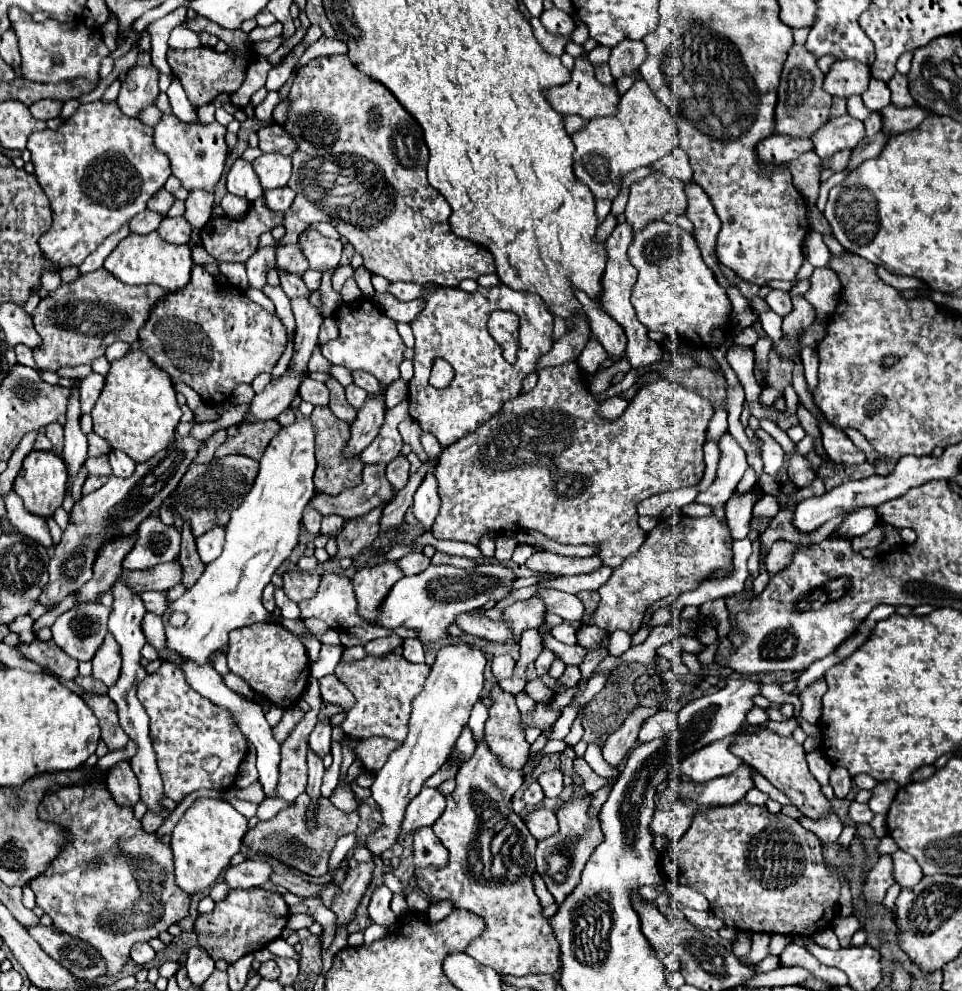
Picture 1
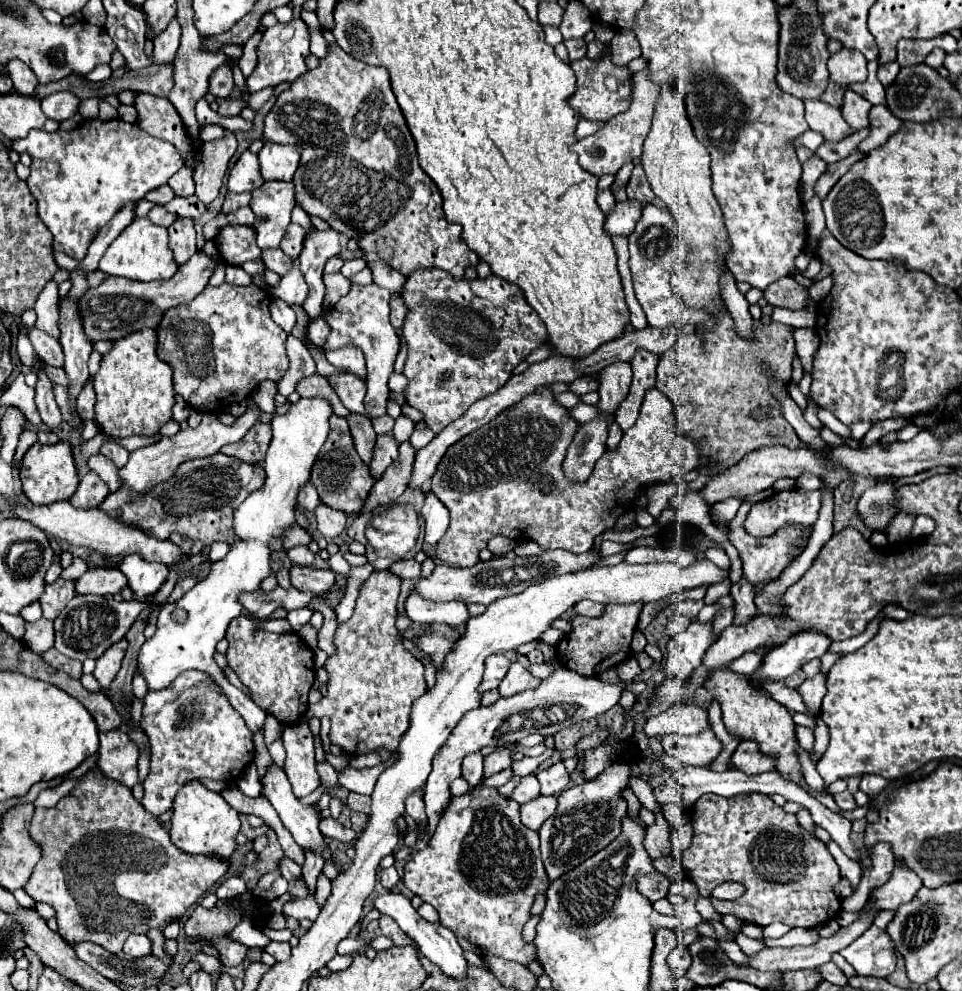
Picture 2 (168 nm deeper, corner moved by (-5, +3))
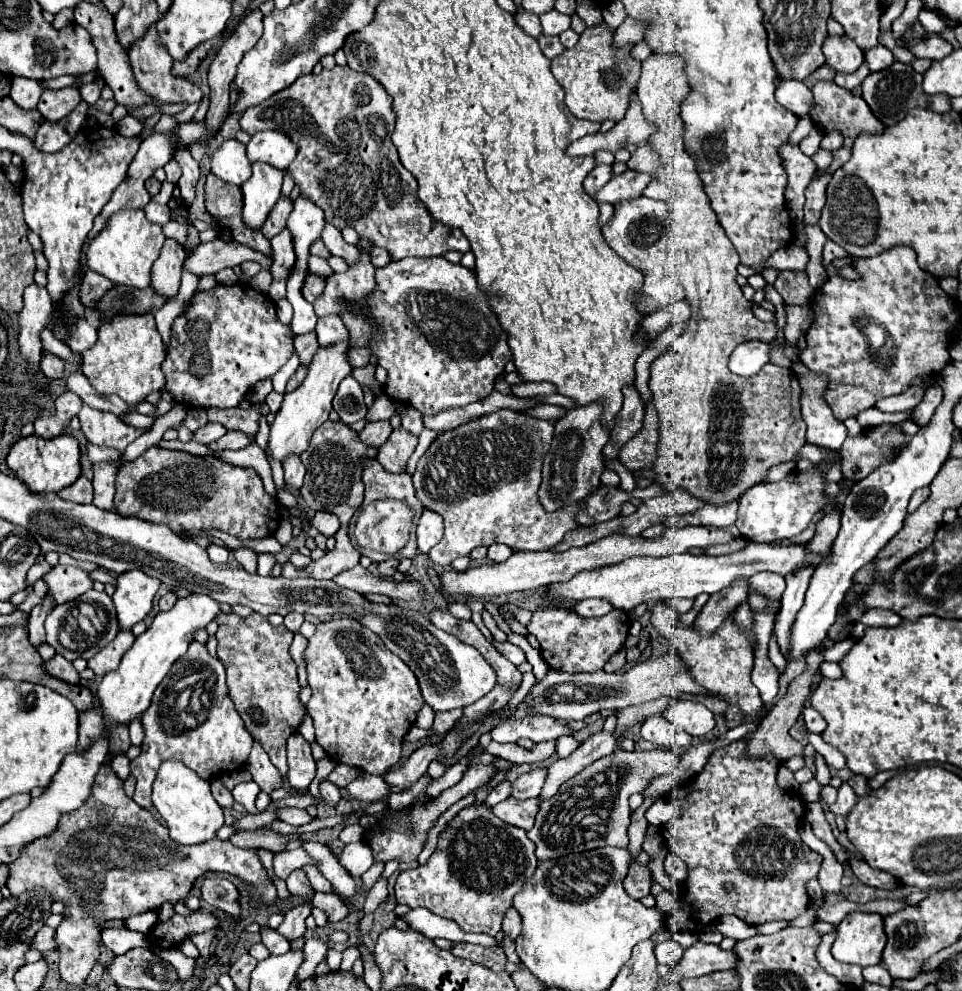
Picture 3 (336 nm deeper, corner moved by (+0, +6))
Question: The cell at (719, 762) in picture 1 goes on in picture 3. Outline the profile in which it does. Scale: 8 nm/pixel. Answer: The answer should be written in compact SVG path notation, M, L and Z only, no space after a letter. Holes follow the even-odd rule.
M662 715L648 717L642 723L642 737L646 741L652 741L660 749L670 749L670 751L676 751L676 753L682 753L692 745L692 737L686 731L674 727Z

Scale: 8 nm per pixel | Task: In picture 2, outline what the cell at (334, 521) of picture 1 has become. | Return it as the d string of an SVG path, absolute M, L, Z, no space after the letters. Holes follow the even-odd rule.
M319 504L317 510L315 510L315 516L317 516L317 526L319 526L319 532L325 536L325 538L335 538L339 536L345 526L347 526L347 516L339 510L333 510L333 508L327 508L325 504Z

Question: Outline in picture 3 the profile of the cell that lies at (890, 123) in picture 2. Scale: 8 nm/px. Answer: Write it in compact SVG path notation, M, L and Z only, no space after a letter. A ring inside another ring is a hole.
M818 81L814 87L812 87L812 93L814 93L814 111L812 111L812 119L814 119L814 125L818 129L822 129L824 133L832 131L832 129L838 129L844 133L844 145L834 151L834 161L830 165L828 171L836 171L840 165L844 165L848 159L850 159L850 153L852 153L852 145L856 141L858 135L862 133L884 133L884 125L882 121L878 121L874 117L874 113L870 111L870 107L866 105L866 101L858 95L852 95L850 91L838 87L834 81Z

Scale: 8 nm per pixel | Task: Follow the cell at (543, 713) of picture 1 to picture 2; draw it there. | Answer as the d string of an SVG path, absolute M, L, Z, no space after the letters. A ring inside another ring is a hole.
M557 668L533 690L519 692L511 698L499 698L493 706L487 706L487 708L479 706L473 712L467 712L467 716L463 716L463 720L459 720L459 724L453 728L447 742L435 754L433 770L427 778L425 808L427 808L427 818L429 818L431 830L439 822L437 812L451 798L449 784L457 776L461 776L461 762L467 754L479 752L483 746L497 746L497 744L505 744L505 742L517 742L517 740L521 740L529 734L553 736L561 728L567 728L571 724L577 724L577 722L583 722L583 720L589 720L589 718L595 718L595 716L607 712L609 708L613 708L621 700L621 694L625 690L639 696L645 690L645 682L633 680L633 682L609 684L609 682L603 682L601 678L597 678L597 676L583 678L583 676L579 676L579 674L575 674L567 668Z

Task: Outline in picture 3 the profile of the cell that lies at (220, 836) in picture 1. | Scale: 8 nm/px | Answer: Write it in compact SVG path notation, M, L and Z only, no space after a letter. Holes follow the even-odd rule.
M180 761L162 763L152 787L152 801L170 829L170 837L178 841L180 845L210 841L216 837L218 829L224 825L224 813L222 813L222 807L212 797L210 783L198 777L190 767L186 767Z

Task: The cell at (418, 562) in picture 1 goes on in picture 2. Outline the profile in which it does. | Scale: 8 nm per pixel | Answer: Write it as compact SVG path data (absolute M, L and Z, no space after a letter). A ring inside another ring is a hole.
M399 560L389 566L389 572L399 578L417 578L421 572L421 564L417 564L415 560Z

